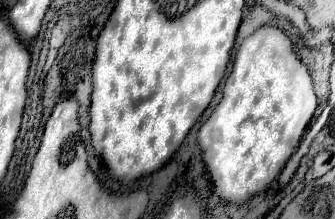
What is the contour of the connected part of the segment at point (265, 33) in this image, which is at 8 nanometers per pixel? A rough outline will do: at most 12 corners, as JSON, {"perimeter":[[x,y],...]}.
{"perimeter":[[278,27],[238,47],[198,131],[214,193],[246,203],[318,99]]}

